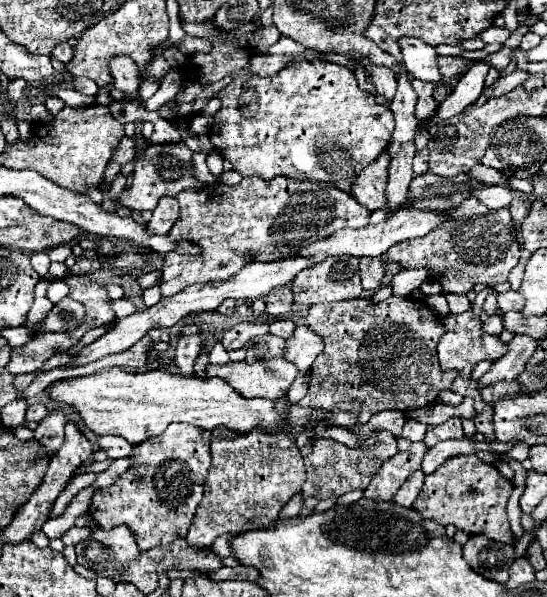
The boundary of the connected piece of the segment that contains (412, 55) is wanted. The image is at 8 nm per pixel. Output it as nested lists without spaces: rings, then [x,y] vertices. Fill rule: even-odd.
[[[401,40],[401,52],[403,52],[403,64],[411,78],[425,80],[439,84],[441,72],[437,70],[437,50],[421,40]]]

